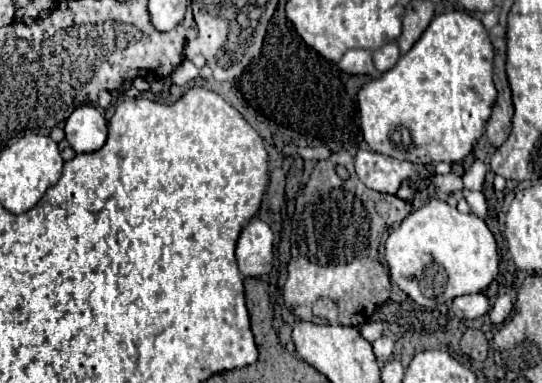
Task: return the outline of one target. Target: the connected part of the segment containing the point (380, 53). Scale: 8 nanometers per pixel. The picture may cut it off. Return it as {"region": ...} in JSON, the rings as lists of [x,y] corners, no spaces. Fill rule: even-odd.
{"region":[[[388,42],[388,44],[384,44],[382,48],[374,50],[374,52],[372,52],[372,58],[374,58],[376,70],[378,70],[378,72],[386,72],[386,70],[394,68],[394,64],[398,62],[400,50],[398,50],[398,46],[396,46],[394,42]]]}

